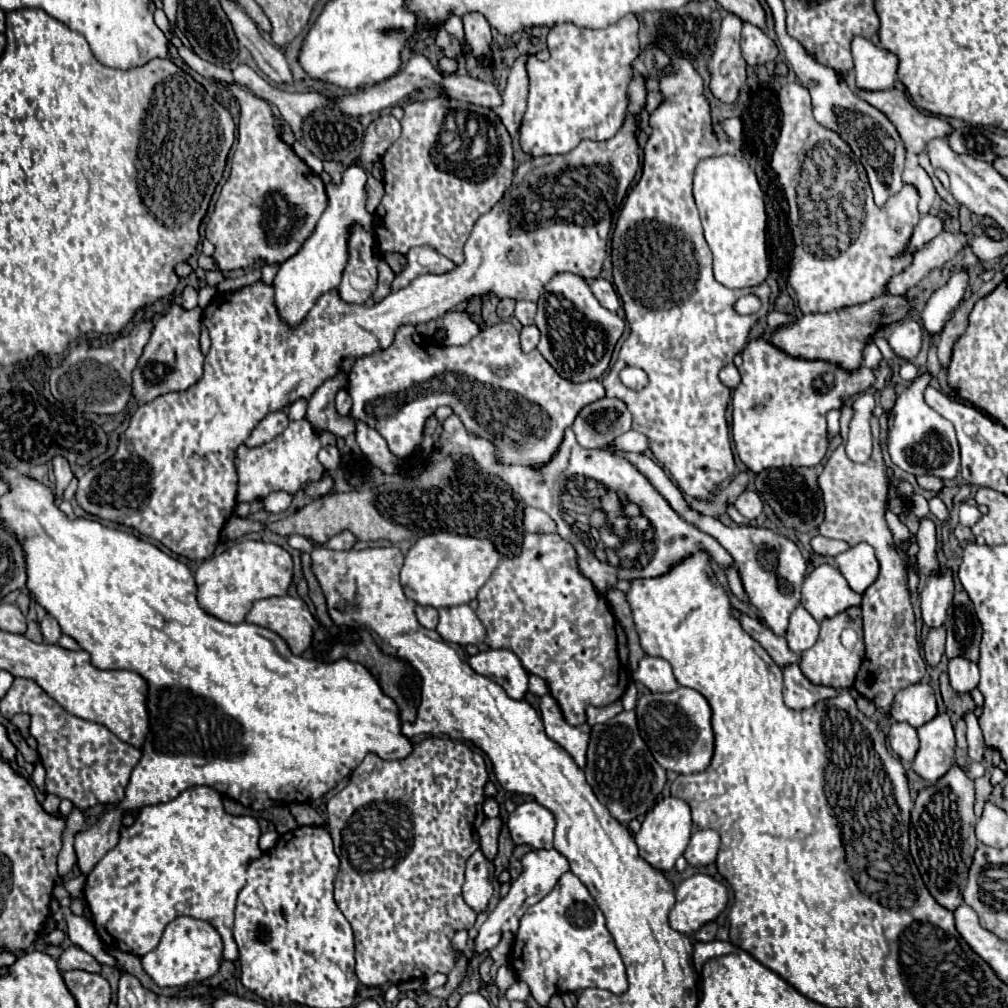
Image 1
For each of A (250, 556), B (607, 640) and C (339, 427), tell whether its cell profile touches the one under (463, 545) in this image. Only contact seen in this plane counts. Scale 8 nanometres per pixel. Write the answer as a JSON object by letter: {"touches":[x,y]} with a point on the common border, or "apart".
{"A":"apart","B":{"touches":[488,577]},"C":"apart"}

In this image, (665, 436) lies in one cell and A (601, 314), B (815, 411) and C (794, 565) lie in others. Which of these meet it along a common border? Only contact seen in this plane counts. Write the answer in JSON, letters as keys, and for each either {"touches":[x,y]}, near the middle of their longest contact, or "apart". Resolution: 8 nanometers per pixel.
{"A":{"touches":[605,372]},"B":{"touches":[731,438]},"C":{"touches":[669,476]}}

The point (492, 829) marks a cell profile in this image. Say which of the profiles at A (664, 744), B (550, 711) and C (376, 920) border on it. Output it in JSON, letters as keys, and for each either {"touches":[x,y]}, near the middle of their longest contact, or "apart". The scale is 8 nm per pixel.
{"A":"apart","B":"apart","C":{"touches":[478,833]}}

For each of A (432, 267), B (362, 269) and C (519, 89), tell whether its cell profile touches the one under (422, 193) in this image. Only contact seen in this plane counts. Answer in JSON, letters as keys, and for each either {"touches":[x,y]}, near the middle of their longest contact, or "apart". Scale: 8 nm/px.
{"A":{"touches":[433,249]},"B":{"touches":[375,244]},"C":{"touches":[502,122]}}

